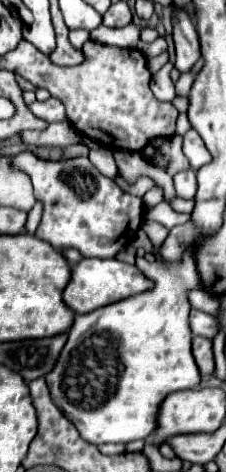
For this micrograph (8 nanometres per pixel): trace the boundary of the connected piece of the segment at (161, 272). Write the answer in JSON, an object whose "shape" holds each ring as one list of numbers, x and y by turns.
{"shape":[[185,253,181,263,147,263,143,257,137,257,135,265,145,271,145,277,155,281,155,287,147,293,127,297,85,315,77,315,55,367,45,375,51,399,57,409,79,429,81,437,93,445,147,439,155,429,159,403,169,393,179,389,193,389,201,381,191,355,191,305,187,301,187,291,201,287,193,255]]}

